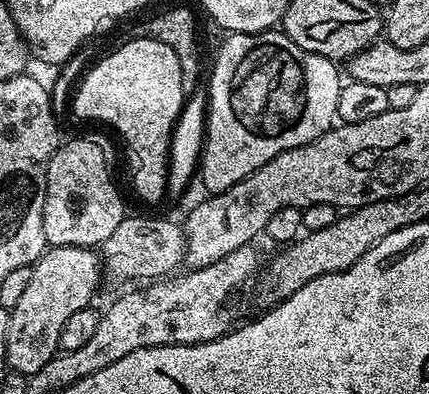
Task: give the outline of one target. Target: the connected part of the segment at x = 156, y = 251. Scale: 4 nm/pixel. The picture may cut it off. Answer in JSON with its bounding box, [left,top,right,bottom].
[99,215,185,282]

